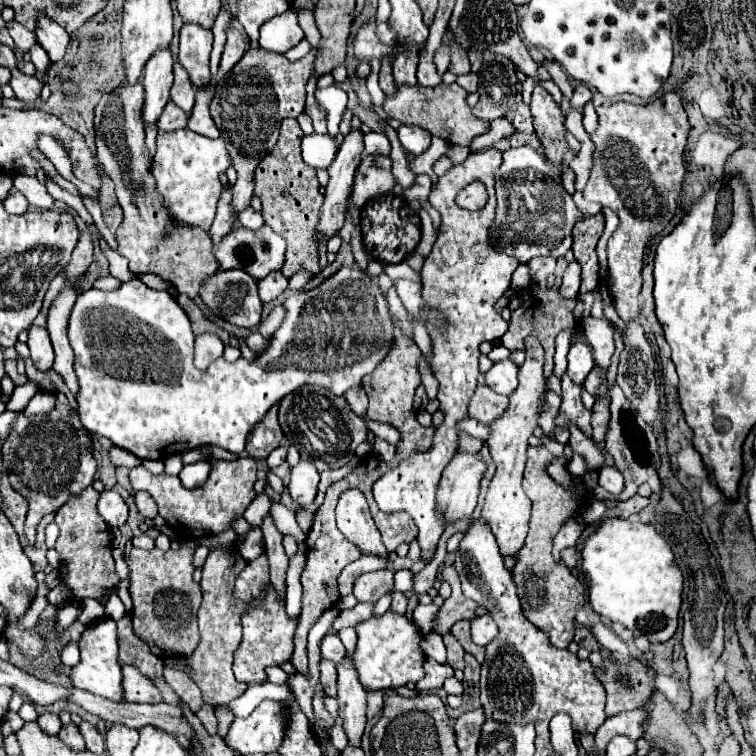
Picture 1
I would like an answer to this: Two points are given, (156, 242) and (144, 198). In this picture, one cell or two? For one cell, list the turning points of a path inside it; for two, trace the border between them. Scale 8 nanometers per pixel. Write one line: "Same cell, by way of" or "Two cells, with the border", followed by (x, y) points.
Same cell, by way of (149, 219)

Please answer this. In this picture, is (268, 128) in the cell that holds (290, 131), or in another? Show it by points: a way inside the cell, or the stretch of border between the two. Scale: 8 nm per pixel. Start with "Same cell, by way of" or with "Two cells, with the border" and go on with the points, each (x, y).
Two cells, with the border (255, 195), (255, 171), (257, 165), (267, 153), (270, 153), (275, 148), (283, 119), (297, 118)

